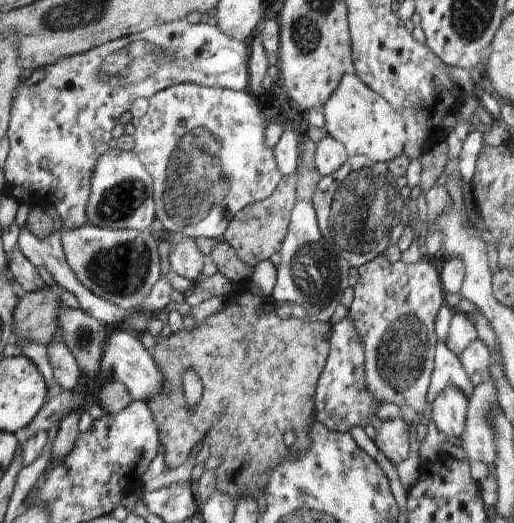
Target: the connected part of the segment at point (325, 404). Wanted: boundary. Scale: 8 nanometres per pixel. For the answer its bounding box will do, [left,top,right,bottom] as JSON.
[314,317,379,432]

